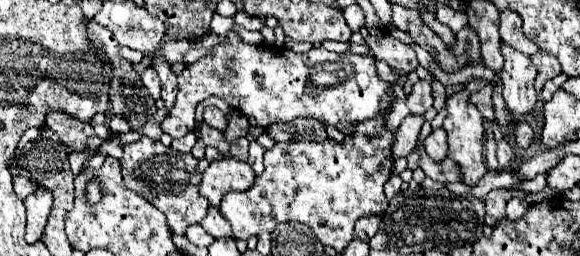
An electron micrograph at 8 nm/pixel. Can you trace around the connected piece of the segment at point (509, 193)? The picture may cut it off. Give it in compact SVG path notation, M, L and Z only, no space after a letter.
M506 188L492 189L486 195L486 225L488 227L494 227L494 223L498 223L506 217L504 207L510 197L519 197L519 199L525 200L526 195L522 191L512 191L512 189Z

